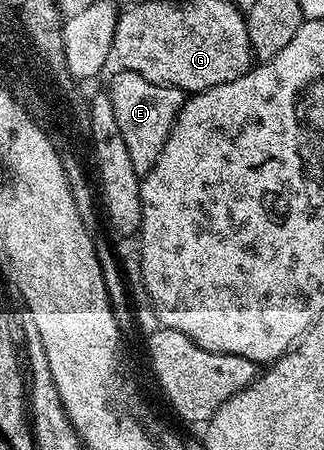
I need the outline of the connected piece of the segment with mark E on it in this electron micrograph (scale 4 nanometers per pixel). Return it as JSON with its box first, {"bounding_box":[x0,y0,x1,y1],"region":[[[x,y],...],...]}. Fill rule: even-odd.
{"bounding_box":[106,70,186,176],"region":[[[120,70],[106,86],[106,92],[114,108],[114,120],[118,120],[118,129],[122,131],[122,140],[126,140],[126,148],[130,152],[130,161],[134,164],[134,172],[141,176],[150,172],[166,144],[172,131],[174,120],[186,101],[185,91],[173,86],[159,86],[150,80],[142,80],[129,70]]]}

